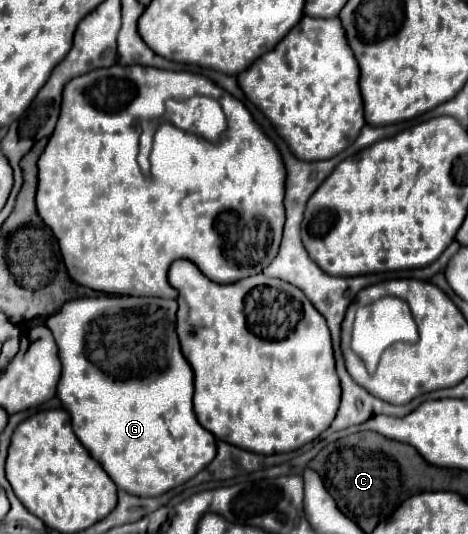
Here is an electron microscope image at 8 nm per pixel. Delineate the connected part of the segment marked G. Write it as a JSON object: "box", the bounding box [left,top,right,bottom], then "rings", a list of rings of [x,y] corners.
{"box":[47,296,217,496],"rings":[[[99,296],[99,298],[81,298],[81,300],[71,300],[63,304],[63,308],[47,318],[47,326],[53,332],[53,338],[59,348],[59,360],[61,360],[61,378],[57,384],[57,398],[61,400],[63,408],[71,416],[71,426],[73,432],[77,434],[79,442],[87,448],[91,458],[95,458],[105,472],[111,476],[111,480],[117,484],[119,490],[125,490],[135,496],[159,496],[165,494],[187,480],[191,480],[197,472],[201,472],[213,458],[217,450],[217,440],[207,432],[193,414],[193,372],[187,360],[181,354],[179,348],[179,338],[175,332],[175,312],[177,312],[177,302],[175,300],[163,300],[163,298],[143,298],[143,296]]]}

